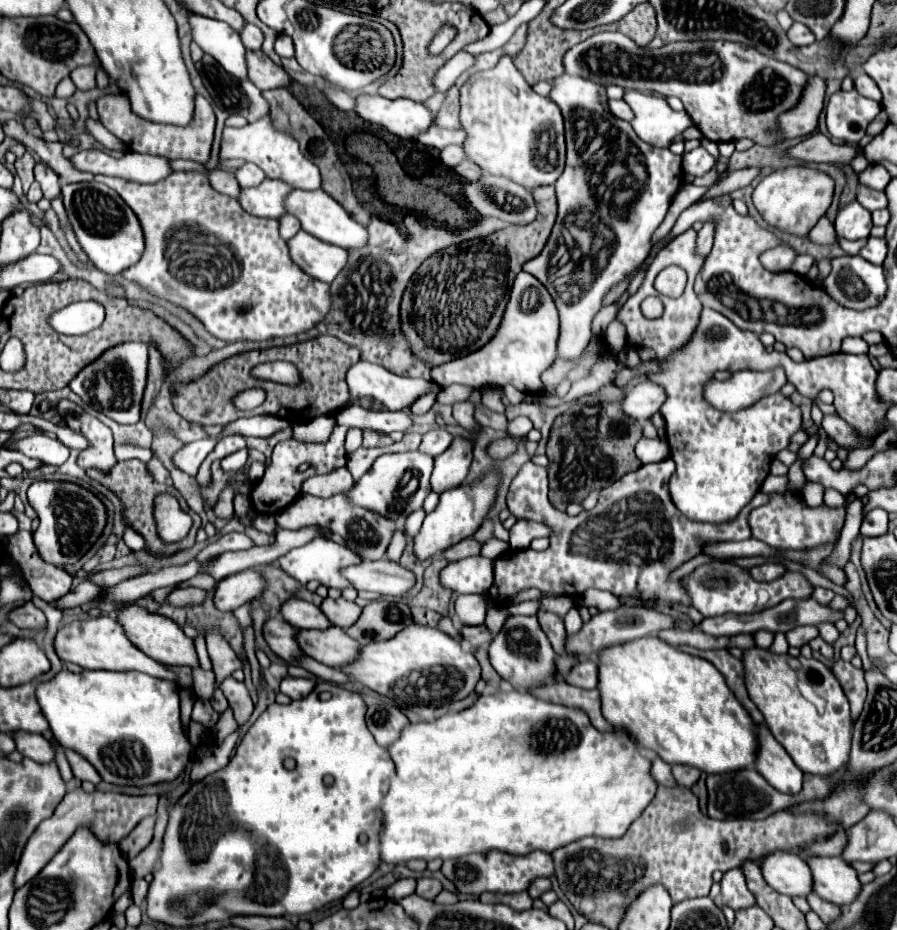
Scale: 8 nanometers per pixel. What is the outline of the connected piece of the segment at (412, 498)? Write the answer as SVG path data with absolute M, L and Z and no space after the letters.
M420 450L402 452L402 454L384 454L346 494L350 496L352 504L374 510L382 516L388 516L396 524L400 524L416 508L420 508L424 498L428 496L432 466L434 466L434 458Z

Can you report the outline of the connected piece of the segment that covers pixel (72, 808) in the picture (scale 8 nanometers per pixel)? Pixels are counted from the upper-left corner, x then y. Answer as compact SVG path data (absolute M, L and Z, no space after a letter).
M74 788L56 806L54 814L48 820L44 820L38 826L38 830L30 836L30 840L22 852L20 864L18 864L18 872L16 872L16 880L14 880L16 888L20 888L28 880L32 880L80 826L92 828L94 836L100 838L102 842L118 844L122 838L126 838L136 828L136 824L142 818L156 814L156 806L158 806L158 796L126 796L126 794L116 794L116 792L86 794L82 788Z

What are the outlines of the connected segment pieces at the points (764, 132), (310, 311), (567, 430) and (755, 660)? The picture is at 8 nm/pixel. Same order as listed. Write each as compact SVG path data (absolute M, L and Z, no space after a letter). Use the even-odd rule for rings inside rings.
M596 32L576 44L566 52L564 68L572 76L596 80L596 84L618 84L626 90L676 96L704 138L712 142L750 138L762 146L774 144L770 128L776 116L796 104L808 80L804 72L790 64L740 42L692 40L642 50L620 32Z
M172 172L172 176L156 184L140 184L104 174L96 174L94 180L120 194L120 198L134 210L144 232L142 258L130 268L122 270L120 276L142 284L164 300L188 308L216 338L238 342L292 336L314 328L326 316L330 308L328 284L308 276L290 260L286 240L282 240L278 234L278 220L259 218L244 212L234 198L216 192L204 174Z
M616 384L602 386L596 394L582 396L568 412L556 418L546 444L550 460L550 502L558 510L566 510L570 500L584 500L600 484L620 480L624 474L642 466L634 454L636 442L642 438L642 426L622 410L624 388Z
M748 648L742 654L742 662L744 662L744 684L748 690L750 700L758 706L758 710L762 712L766 726L770 728L770 732L774 734L774 738L784 746L784 750L790 754L790 758L800 766L800 770L810 772L810 774L822 774L828 776L832 772L836 772L842 764L846 764L850 760L850 746L852 746L852 720L850 720L850 704L836 680L836 676L832 674L832 670L822 664L820 660L814 658L798 658L800 660L800 668L794 670L784 654L774 654L770 650L762 650L762 648ZM800 680L810 680L814 684L814 690L820 698L826 700L824 706L824 714L818 714L818 710L802 698L802 694L798 692L798 682Z

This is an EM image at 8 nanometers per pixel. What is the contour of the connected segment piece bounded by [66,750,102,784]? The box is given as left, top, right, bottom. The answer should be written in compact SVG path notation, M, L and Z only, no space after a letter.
M66 750L66 758L68 758L68 762L72 766L72 772L74 772L74 776L78 780L88 780L92 784L100 784L102 782L102 778L96 772L96 768L86 758L82 758L80 754L76 754L74 750Z

